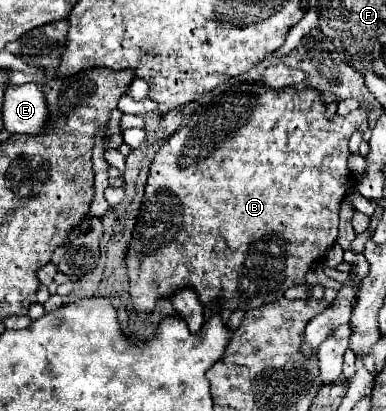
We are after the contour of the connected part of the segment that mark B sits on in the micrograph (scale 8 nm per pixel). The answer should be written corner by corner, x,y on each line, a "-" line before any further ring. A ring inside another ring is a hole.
262,82
254,84
238,84
234,88
222,86
216,90
216,94
204,94
194,102
194,114
190,120
170,136
170,140
156,152
150,172
148,172
148,182
146,182
146,192
142,198
142,206
136,216
136,228
132,230
132,240
130,248
126,250
126,272
128,272
128,282
130,282
130,296
134,302
134,310
140,318
148,318
148,314
154,310
156,300
160,298
170,298
170,294
182,290
182,288
192,288
200,302
210,308
216,306
220,308
220,314
224,312
234,312
234,310
254,310
264,304
276,302
278,298
284,296
284,290
296,284
306,284
306,272
324,260
326,250
336,242
338,238
338,212
340,212
340,202
344,196
350,192
354,186
354,180
350,176
350,170
346,166
348,158
348,138
354,130
362,126
362,122
368,120
366,110
358,108
356,114
348,114
346,118
340,118
338,114
334,120
326,120
324,112
326,106
320,100
320,92
312,88
284,88
284,90
272,90
264,86

